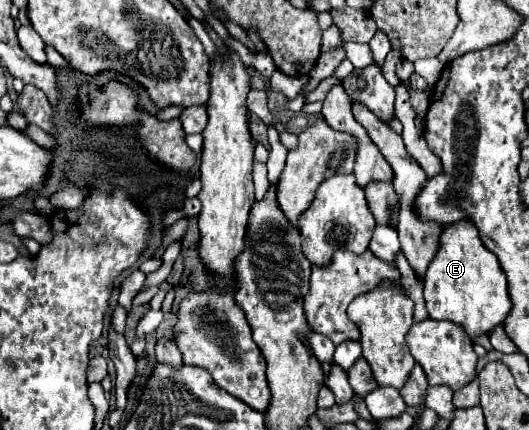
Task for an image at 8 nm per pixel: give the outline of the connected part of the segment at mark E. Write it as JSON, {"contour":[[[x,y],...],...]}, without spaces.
{"contour":[[[460,219],[456,225],[444,225],[440,247],[424,275],[424,299],[432,319],[454,321],[462,325],[470,337],[488,333],[508,315],[512,305],[506,293],[504,271],[496,257],[484,249],[472,221]]]}

